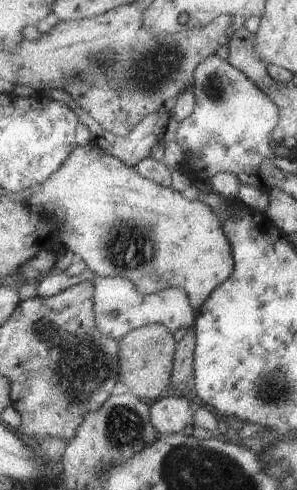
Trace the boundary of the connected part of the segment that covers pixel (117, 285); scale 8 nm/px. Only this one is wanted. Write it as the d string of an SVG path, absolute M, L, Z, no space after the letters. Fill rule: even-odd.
M92 269L86 270L84 276L76 276L70 278L66 274L52 274L44 277L40 286L38 286L38 294L40 297L56 296L72 286L82 284L83 282L92 282L94 284L94 304L96 326L104 336L110 338L121 339L130 334L133 330L139 329L149 324L164 325L172 334L180 328L195 328L195 320L197 311L191 305L187 292L183 288L170 288L156 294L142 294L136 284L125 278L104 278L94 274Z

